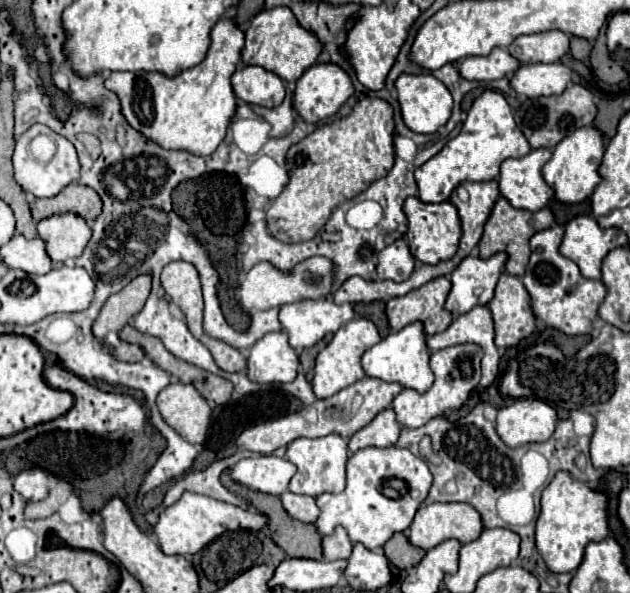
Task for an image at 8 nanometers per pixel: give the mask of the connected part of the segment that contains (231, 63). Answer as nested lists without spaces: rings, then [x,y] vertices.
[[[222,18],[212,28],[208,54],[198,66],[184,70],[176,78],[160,72],[112,72],[106,78],[106,88],[118,96],[124,120],[146,140],[156,142],[164,150],[186,150],[194,156],[208,156],[224,140],[236,112],[230,78],[240,64],[242,46],[244,32],[234,20]]]

